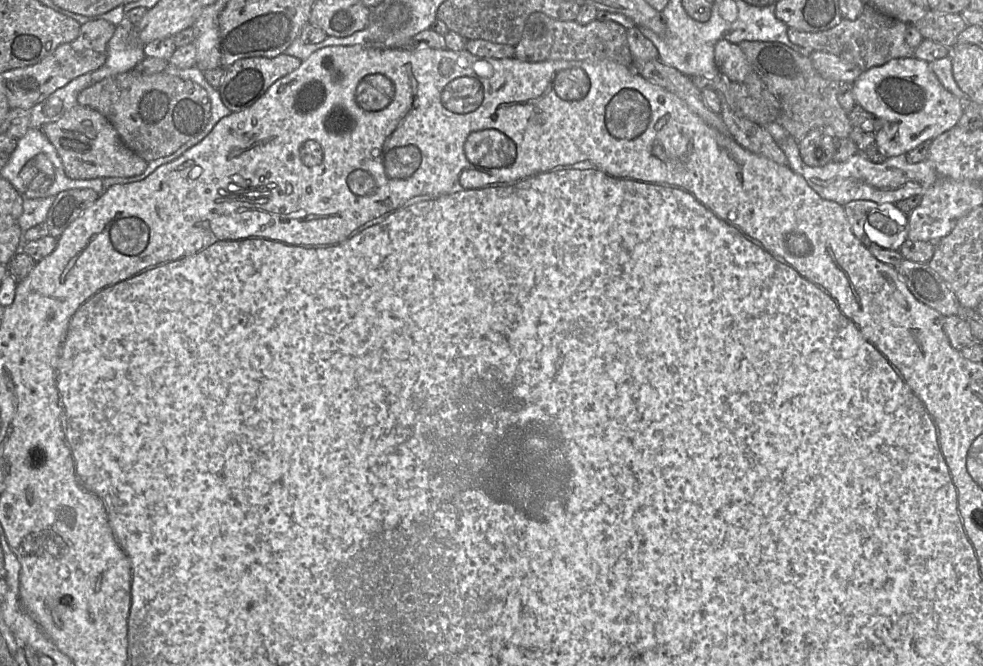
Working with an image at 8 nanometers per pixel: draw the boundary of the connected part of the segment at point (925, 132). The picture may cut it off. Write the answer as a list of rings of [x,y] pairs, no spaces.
[[[909,56],[890,60],[884,65],[863,72],[853,83],[853,96],[856,104],[875,115],[872,120],[876,134],[875,144],[888,158],[906,154],[927,140],[933,140],[956,126],[964,113],[964,103],[949,92],[938,80],[930,63]]]

